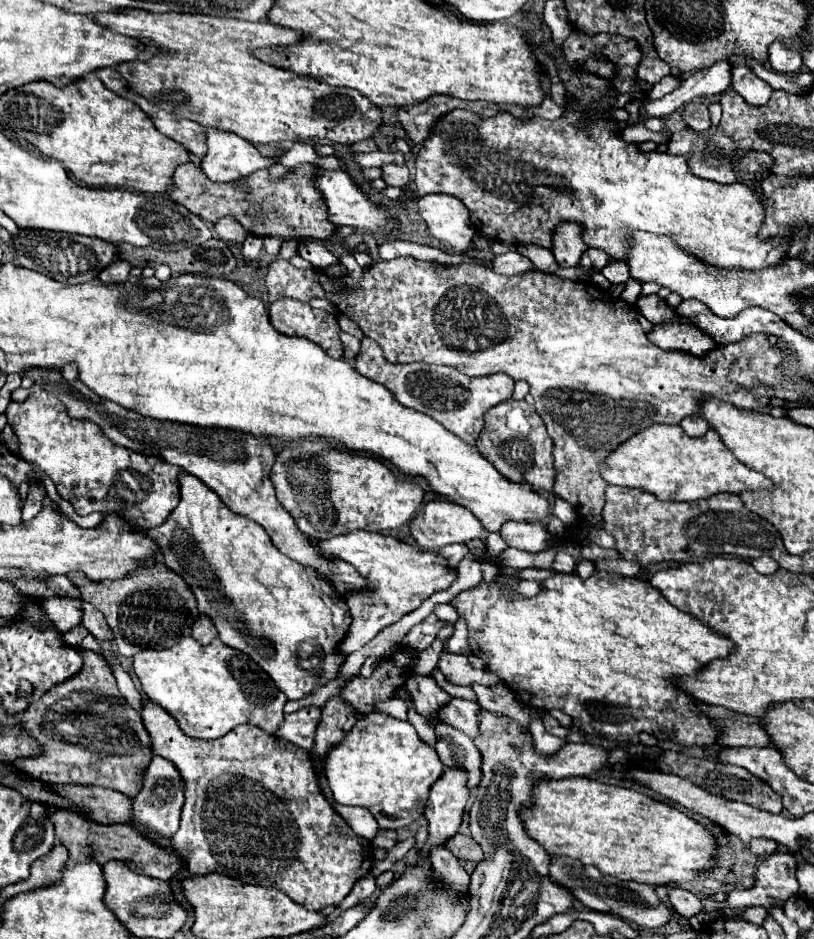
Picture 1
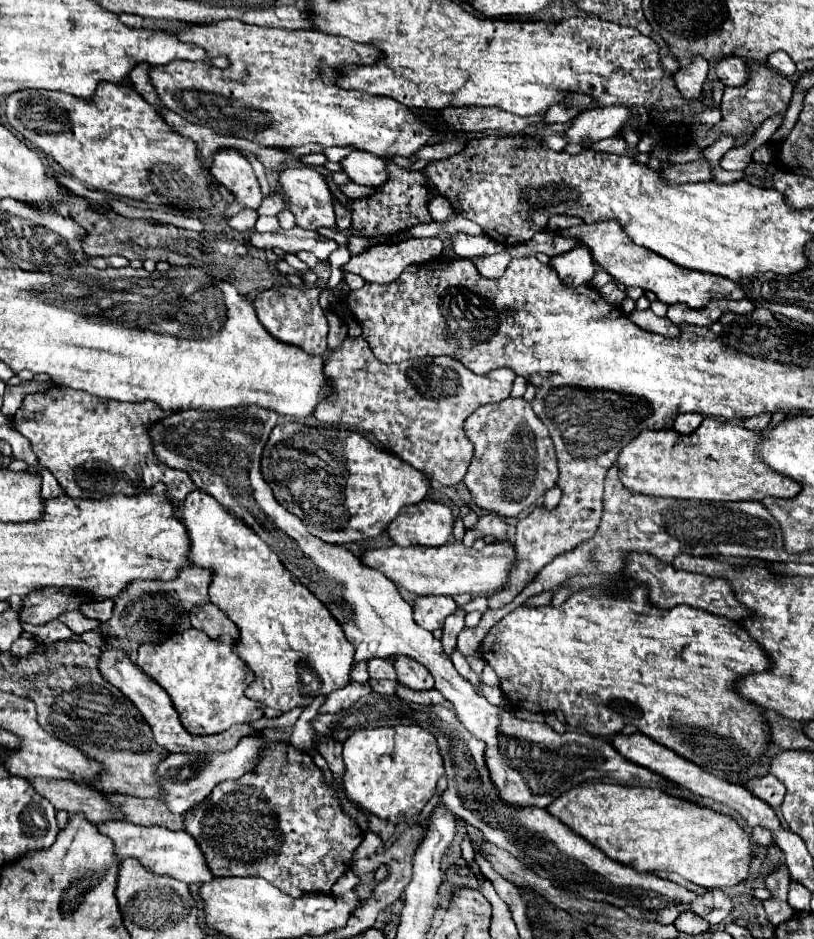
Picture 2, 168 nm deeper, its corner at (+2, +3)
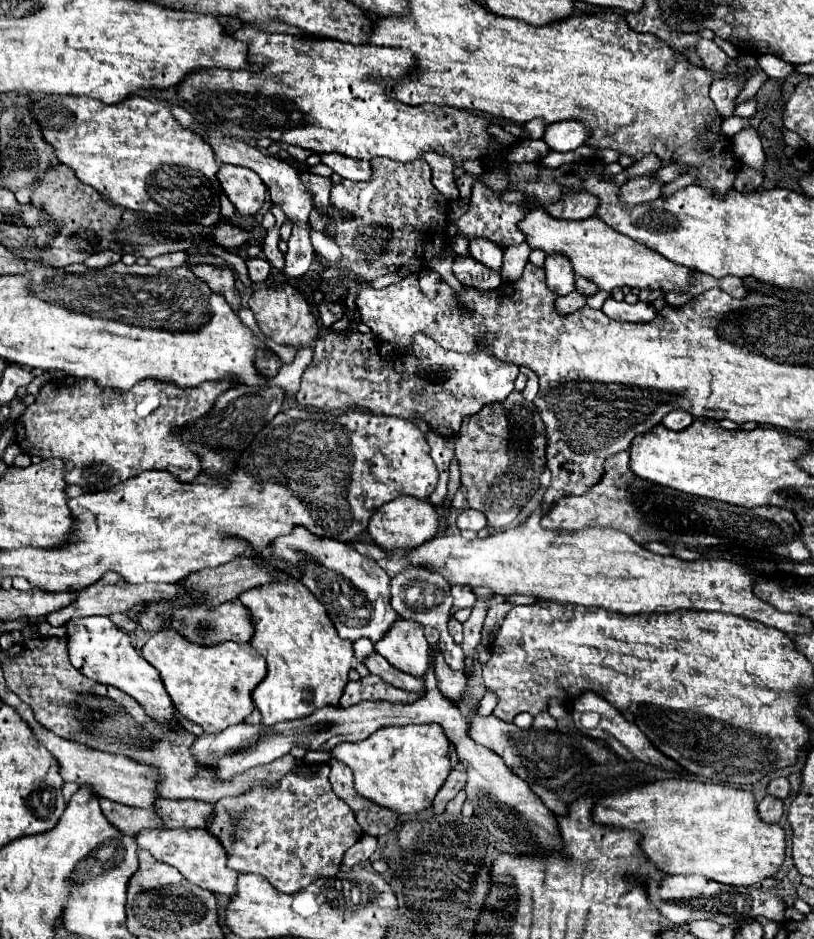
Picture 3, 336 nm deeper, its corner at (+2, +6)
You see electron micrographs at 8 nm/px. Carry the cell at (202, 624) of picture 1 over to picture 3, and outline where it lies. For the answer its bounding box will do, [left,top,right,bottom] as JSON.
[168,600,254,646]

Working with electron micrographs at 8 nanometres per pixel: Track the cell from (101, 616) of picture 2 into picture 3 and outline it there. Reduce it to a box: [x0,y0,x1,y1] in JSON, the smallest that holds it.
[110,614,138,632]

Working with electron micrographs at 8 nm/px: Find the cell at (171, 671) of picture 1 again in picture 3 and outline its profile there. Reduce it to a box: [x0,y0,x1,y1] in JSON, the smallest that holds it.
[142,630,266,732]

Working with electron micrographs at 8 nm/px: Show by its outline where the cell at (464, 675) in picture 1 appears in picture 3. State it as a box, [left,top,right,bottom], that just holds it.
[452,586,476,610]

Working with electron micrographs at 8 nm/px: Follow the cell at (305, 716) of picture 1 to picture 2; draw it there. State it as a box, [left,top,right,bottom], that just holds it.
[320,683,368,713]

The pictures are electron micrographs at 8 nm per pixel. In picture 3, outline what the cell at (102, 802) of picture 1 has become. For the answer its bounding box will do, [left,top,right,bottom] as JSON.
[156,798,212,828]

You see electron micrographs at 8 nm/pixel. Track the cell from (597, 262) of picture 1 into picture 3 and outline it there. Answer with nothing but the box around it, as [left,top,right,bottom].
[544,254,576,296]

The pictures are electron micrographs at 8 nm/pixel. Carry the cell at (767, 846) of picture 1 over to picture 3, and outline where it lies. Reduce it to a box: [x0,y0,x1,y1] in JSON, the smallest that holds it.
[758,794,784,822]

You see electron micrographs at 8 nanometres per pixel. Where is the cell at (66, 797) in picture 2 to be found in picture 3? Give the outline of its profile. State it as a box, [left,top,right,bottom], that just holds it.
[100,798,164,836]

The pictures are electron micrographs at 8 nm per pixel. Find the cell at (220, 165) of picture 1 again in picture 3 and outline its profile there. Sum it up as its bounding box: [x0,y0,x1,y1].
[218,164,266,216]

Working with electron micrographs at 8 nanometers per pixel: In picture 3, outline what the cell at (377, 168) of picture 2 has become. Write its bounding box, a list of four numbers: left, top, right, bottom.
[320,154,372,182]

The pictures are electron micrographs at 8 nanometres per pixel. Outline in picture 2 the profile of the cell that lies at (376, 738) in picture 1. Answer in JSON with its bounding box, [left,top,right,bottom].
[342,725,444,825]

